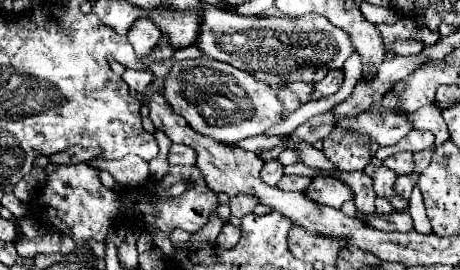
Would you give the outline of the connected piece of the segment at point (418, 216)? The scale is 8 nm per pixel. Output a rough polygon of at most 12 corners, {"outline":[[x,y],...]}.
{"outline":[[419,187],[409,200],[409,213],[414,229],[432,234]]}

